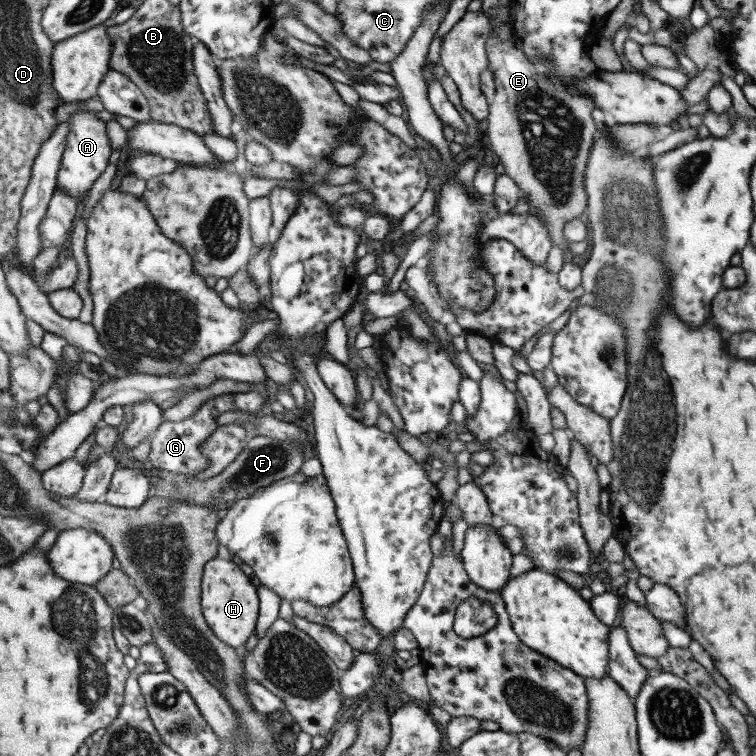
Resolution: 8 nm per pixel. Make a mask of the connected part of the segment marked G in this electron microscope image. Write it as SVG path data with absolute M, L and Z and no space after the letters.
M257 391L246 393L225 393L223 395L209 398L190 417L181 421L163 421L151 441L149 452L150 462L154 472L163 469L173 474L189 474L195 476L199 471L207 469L211 460L201 454L201 443L213 435L213 431L219 427L217 417L229 411L257 412L263 408L267 400Z

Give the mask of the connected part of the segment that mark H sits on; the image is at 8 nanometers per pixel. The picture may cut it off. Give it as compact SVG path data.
M223 552L209 560L202 580L202 608L204 615L216 635L233 648L247 644L251 634L256 632L260 618L260 597L258 587L241 570L239 564L231 561Z

